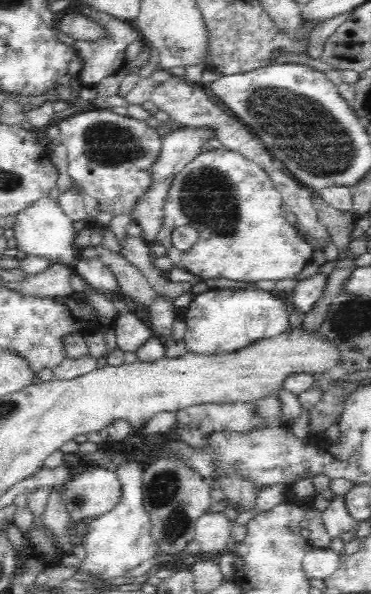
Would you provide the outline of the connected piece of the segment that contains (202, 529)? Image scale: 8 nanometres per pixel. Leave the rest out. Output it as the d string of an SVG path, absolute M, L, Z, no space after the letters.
M206 511L195 523L195 540L200 542L204 553L225 552L231 534L232 521L224 512Z

